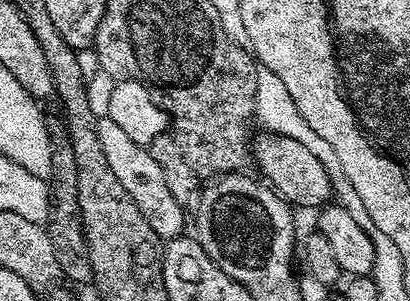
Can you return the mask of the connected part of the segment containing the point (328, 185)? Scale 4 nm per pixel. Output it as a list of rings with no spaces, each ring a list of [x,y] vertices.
[[[260,133],[257,139],[255,136],[251,140],[250,155],[254,163],[260,166],[261,173],[259,174],[266,180],[268,186],[277,195],[281,195],[293,208],[319,209],[333,198],[332,182],[326,169],[322,169],[322,161],[318,161],[318,157],[314,157],[314,153],[306,149],[306,145],[294,141],[294,137]]]

